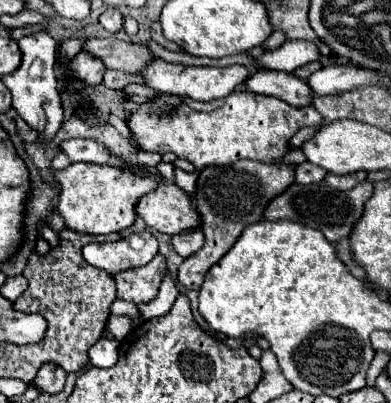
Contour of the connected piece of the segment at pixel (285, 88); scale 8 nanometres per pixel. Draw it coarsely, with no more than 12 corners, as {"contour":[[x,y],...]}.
{"contour":[[257,70],[245,90],[291,106],[311,104],[305,80],[287,72]]}

